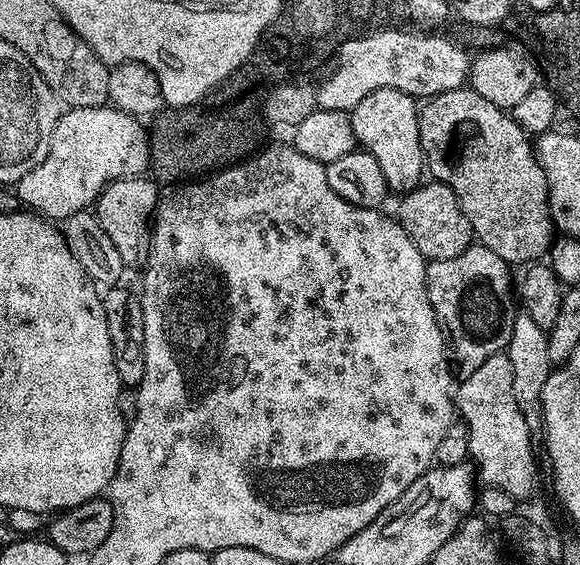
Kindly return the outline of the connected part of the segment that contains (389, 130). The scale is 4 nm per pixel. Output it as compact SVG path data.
M384 88L375 90L375 94L361 96L356 101L350 115L349 121L353 127L353 133L357 139L358 145L364 151L379 162L379 170L383 170L383 178L387 182L390 193L408 194L422 183L423 173L426 171L425 152L421 149L421 139L419 138L419 104L416 99L398 88Z

